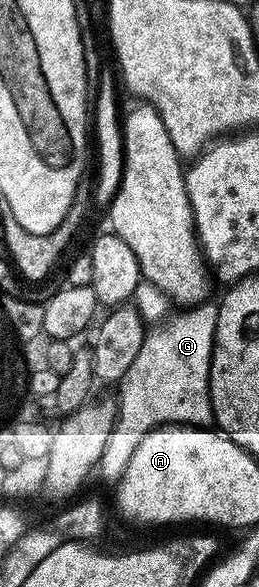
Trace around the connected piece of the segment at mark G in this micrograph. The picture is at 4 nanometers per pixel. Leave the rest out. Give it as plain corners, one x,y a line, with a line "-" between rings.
214,301
199,303
189,309
183,310
181,313
182,315
174,318
173,316
167,317
153,329
147,330
144,337
144,345
140,345
140,353
136,353
136,361
132,361
132,366
128,368
128,373
124,373
121,383
117,384
116,391
118,391
118,399
116,398
114,428
112,429
112,433
108,433
108,445
104,445
104,453
100,457
96,468
97,474
102,474
103,481
110,483
110,485
117,484
118,480
122,478
128,461
132,461
132,453
136,453
136,445
140,445
140,441
144,441
144,437
148,432
155,431
156,428
167,425
209,428
214,423
212,401
210,400
210,366
212,365
212,353
214,352
214,334
216,333
216,321
218,320
218,303

